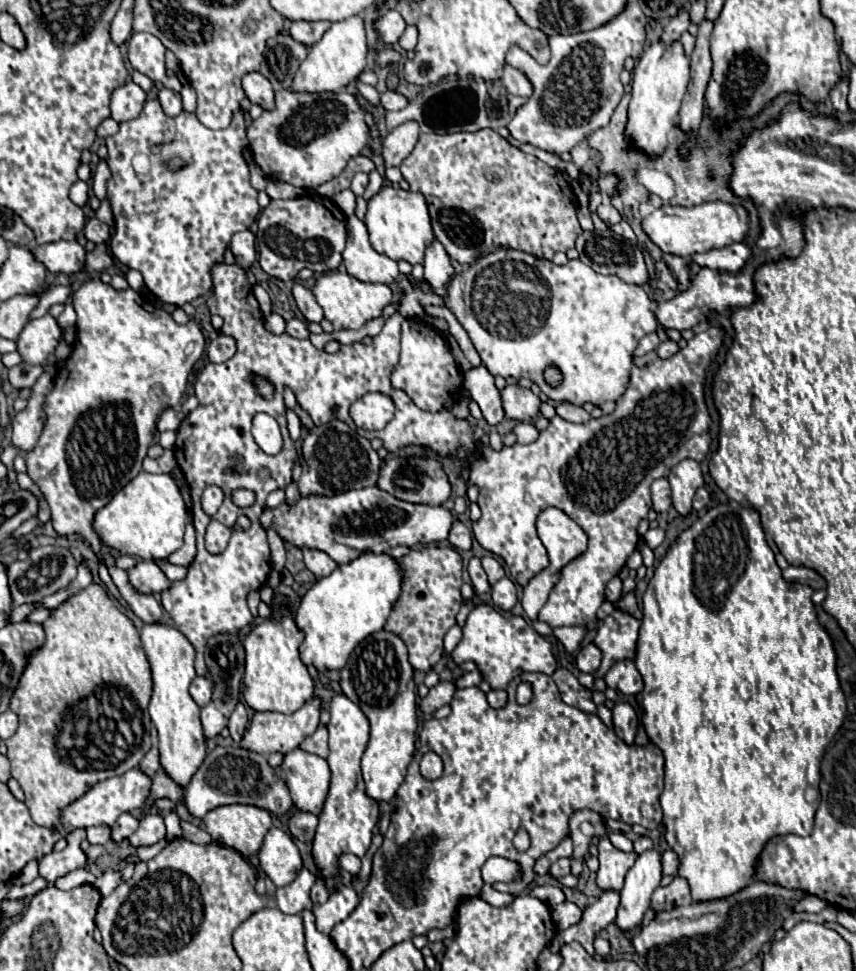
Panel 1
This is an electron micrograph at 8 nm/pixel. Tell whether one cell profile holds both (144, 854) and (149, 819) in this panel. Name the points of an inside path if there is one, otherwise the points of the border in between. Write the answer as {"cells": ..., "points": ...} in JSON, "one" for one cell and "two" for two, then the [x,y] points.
{"cells":"two","points":[[136,849],[140,846],[152,846],[165,838]]}

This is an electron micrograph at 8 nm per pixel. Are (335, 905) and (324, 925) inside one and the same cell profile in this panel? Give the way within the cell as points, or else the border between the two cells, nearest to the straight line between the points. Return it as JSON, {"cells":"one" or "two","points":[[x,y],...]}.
{"cells":"one","points":[[324,914]]}

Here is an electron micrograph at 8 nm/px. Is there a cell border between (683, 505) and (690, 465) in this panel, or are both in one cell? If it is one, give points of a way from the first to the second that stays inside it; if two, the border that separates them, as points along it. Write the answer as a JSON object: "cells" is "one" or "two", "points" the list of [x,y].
{"cells":"one","points":[[686,485]]}

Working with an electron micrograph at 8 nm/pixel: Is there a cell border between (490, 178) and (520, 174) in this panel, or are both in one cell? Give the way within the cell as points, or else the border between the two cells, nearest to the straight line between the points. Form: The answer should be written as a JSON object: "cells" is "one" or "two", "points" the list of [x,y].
{"cells":"one","points":[[502,171]]}

